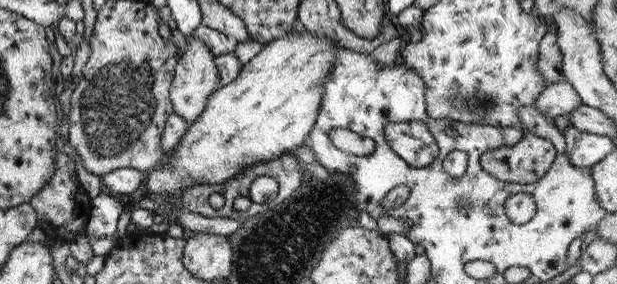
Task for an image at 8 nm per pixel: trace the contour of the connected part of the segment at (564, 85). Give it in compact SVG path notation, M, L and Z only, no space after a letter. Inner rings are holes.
M564 75L550 86L544 87L533 104L546 118L554 120L581 105L581 98Z

